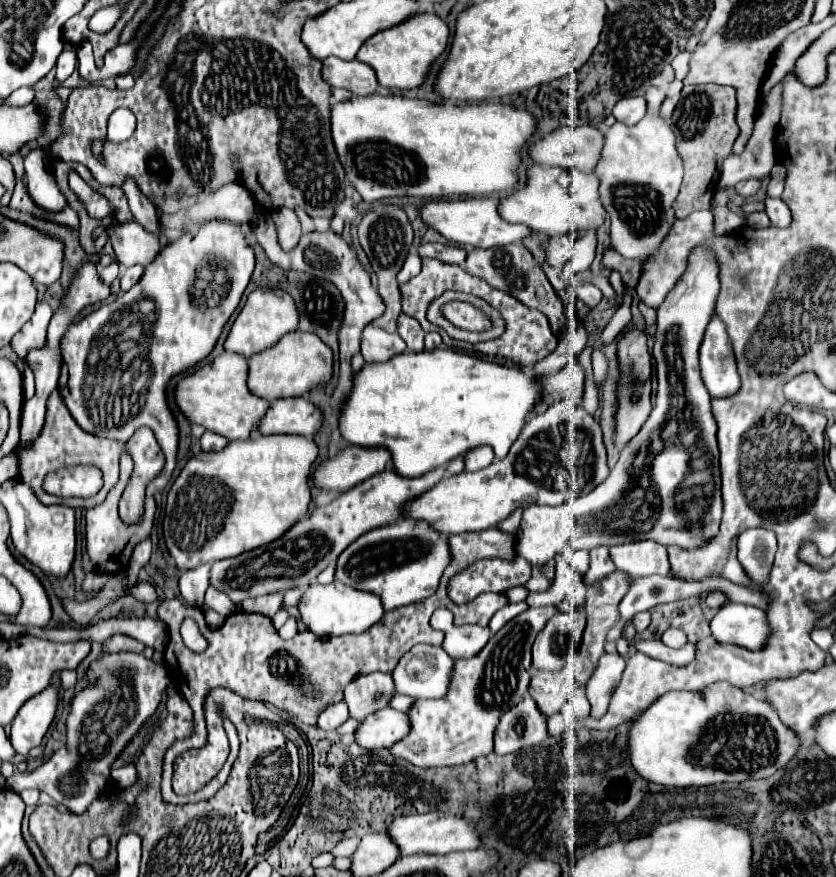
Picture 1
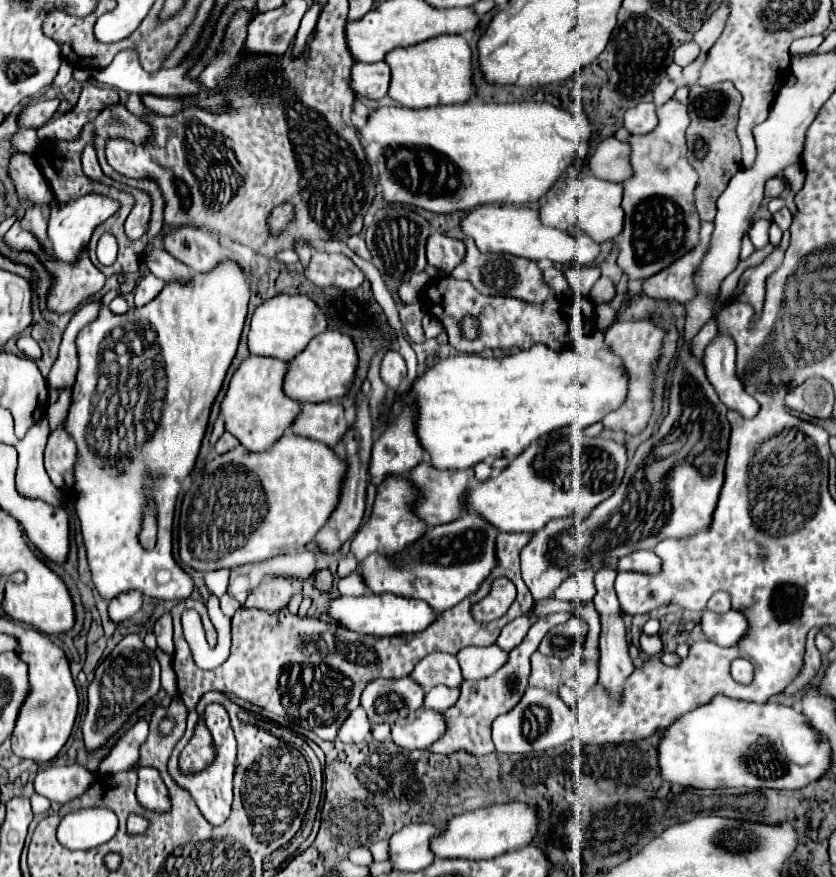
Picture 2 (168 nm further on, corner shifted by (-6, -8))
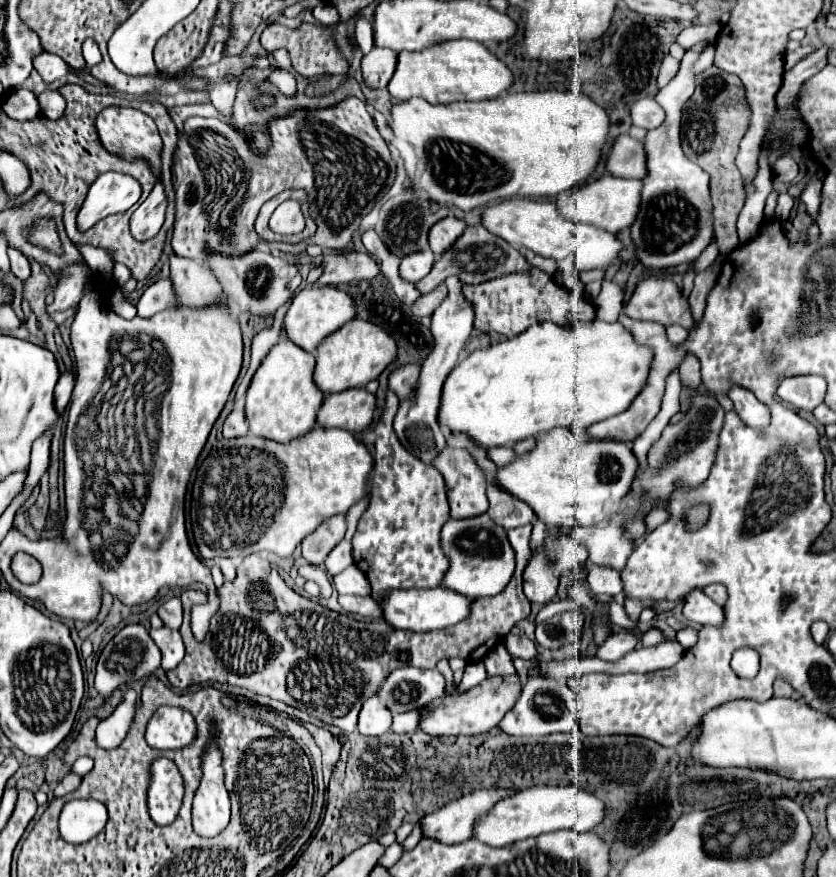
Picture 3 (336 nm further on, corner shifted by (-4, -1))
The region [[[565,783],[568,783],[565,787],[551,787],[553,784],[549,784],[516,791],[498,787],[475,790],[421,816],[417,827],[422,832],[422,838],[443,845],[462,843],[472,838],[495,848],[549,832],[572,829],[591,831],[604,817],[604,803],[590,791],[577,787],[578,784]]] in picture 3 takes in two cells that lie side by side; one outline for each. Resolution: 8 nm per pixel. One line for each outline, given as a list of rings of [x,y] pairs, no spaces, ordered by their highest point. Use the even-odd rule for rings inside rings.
[[[565,783],[568,783],[565,787],[549,784],[516,790],[514,794],[497,800],[484,815],[474,820],[472,839],[499,848],[549,832],[591,831],[604,817],[604,803],[590,791],[577,787],[578,784]]]
[[[498,787],[475,790],[469,795],[463,795],[460,799],[446,803],[444,807],[440,807],[437,811],[421,816],[421,819],[417,822],[417,827],[422,832],[422,838],[432,839],[436,843],[442,843],[443,845],[462,843],[472,838],[474,820],[478,816],[484,815],[488,808],[493,807],[493,804],[497,803],[497,800],[504,799],[505,796],[510,796],[514,792],[514,790]]]

